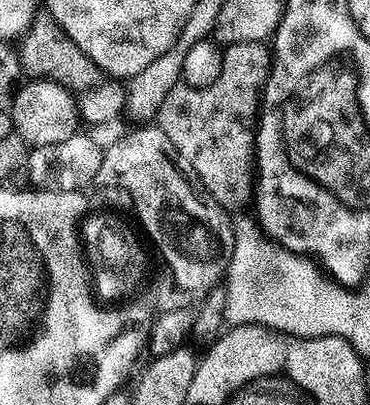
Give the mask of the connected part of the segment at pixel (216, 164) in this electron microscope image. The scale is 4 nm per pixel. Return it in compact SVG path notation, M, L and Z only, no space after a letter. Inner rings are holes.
M242 42L241 44L233 44L227 46L223 51L223 63L221 64L221 76L217 76L217 80L213 80L213 84L209 84L209 88L193 88L186 84L180 84L173 88L173 92L169 92L169 96L165 96L164 103L161 104L157 115L157 125L159 129L165 132L165 136L169 136L169 140L175 148L175 154L190 169L193 171L194 177L202 182L203 189L214 198L215 203L223 207L228 212L239 212L242 206L252 205L253 195L257 190L257 115L261 110L261 95L263 93L263 86L267 83L267 77L271 71L271 60L273 57L273 50L267 42Z

